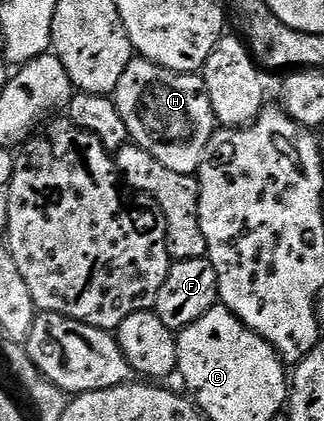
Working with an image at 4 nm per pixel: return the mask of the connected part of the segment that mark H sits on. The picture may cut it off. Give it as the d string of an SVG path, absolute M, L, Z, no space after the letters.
M138 56L124 68L112 97L120 116L124 116L124 124L128 124L133 145L144 148L172 172L197 175L208 140L216 129L212 100L208 100L201 73L172 72Z

